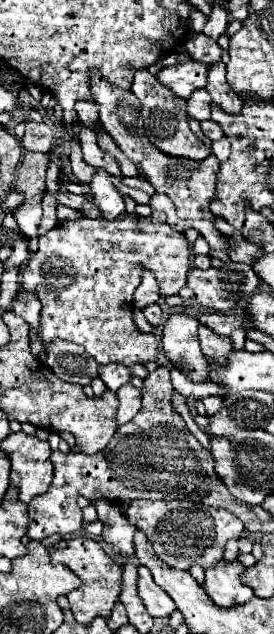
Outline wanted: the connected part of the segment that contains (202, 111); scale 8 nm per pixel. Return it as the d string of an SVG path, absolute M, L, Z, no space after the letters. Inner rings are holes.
M205 89L195 91L189 99L187 99L187 113L191 117L195 117L197 121L209 119L211 117L211 97Z

